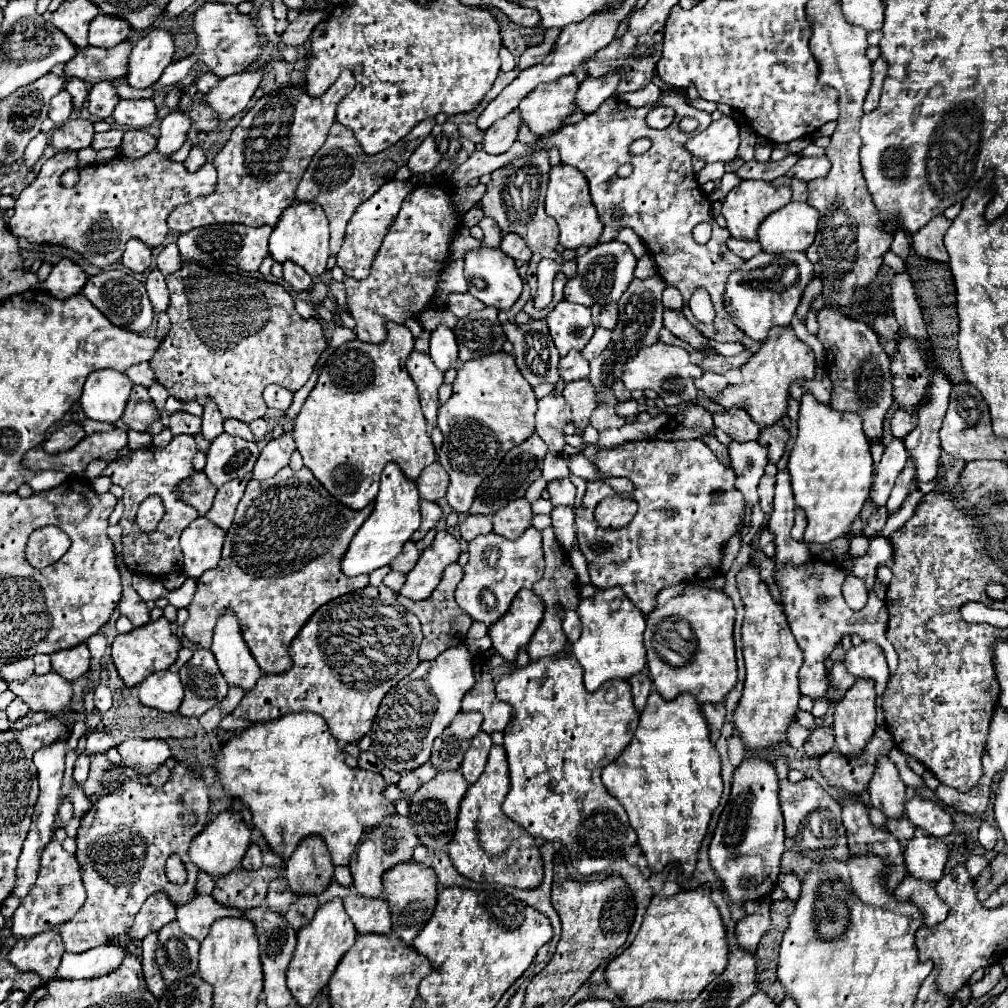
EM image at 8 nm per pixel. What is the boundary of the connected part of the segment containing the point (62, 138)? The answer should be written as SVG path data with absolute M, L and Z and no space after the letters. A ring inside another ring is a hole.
M69 119L63 125L59 125L53 133L51 145L55 149L73 149L79 151L83 147L89 147L93 141L93 123L85 119Z

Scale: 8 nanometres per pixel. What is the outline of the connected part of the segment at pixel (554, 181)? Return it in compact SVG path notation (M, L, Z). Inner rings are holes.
M559 165L551 169L549 189L545 197L545 211L551 215L559 225L559 243L565 249L579 249L579 247L595 247L599 245L599 237L603 233L603 223L597 215L597 209L589 195L589 185L583 173L575 167Z

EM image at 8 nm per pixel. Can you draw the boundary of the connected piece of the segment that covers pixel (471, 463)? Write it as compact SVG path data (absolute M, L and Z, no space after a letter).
M499 351L467 361L453 381L451 399L439 407L439 429L445 437L439 463L449 475L447 503L455 513L467 513L477 487L497 469L507 451L521 445L535 431L538 400L533 387L523 379L515 357Z

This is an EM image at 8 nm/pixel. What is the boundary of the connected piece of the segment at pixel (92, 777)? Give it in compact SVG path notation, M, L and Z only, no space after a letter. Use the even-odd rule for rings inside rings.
M99 753L91 757L91 771L89 771L87 781L83 783L83 789L87 797L95 803L99 797L119 789L119 785L123 785L125 779L127 779L125 767L109 763L107 757Z

